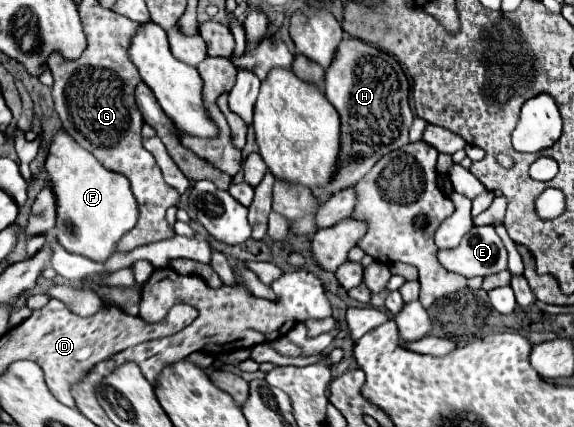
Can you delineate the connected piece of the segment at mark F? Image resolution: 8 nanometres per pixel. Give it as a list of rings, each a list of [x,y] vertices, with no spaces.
[[[64,130],[50,144],[46,158],[48,184],[58,200],[58,242],[72,254],[86,256],[94,262],[106,262],[120,242],[138,222],[138,202],[124,174],[106,170],[88,150],[74,142]]]

